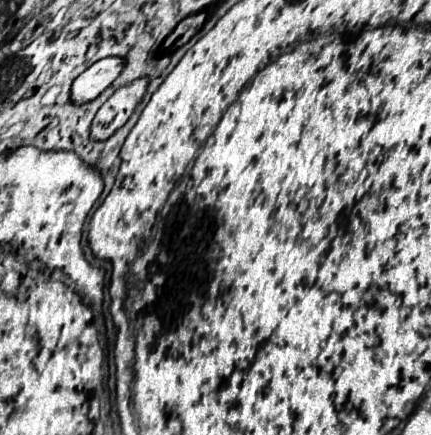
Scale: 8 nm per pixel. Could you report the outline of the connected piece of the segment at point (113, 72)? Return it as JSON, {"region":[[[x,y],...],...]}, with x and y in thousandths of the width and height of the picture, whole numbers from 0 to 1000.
{"region":[[[246,131],[204,154],[190,172],[181,172],[162,200],[162,232],[172,241],[195,241],[223,228],[288,159],[288,136]]]}

